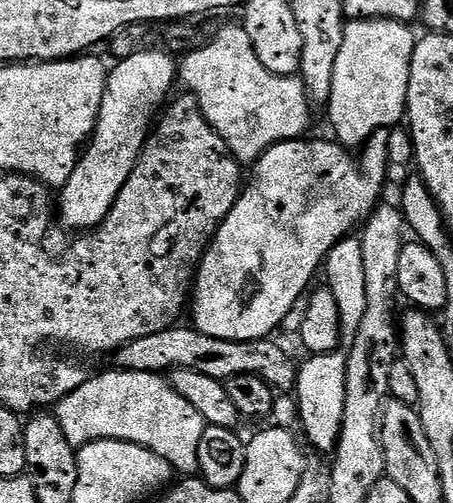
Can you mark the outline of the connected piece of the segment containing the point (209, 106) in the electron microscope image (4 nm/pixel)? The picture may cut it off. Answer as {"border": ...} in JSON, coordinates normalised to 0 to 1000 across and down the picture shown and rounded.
{"border":[[[519,46],[488,60],[459,89],[442,87],[424,95],[422,105],[400,121],[400,169],[411,183],[435,195],[439,211],[461,247],[497,276],[510,304],[532,324],[561,324],[578,312],[589,296],[623,280],[658,280],[687,249],[689,203],[678,189],[678,171],[658,151],[623,153],[603,149],[576,117],[567,117],[567,101],[558,101],[558,78],[539,62],[534,48]]]}

